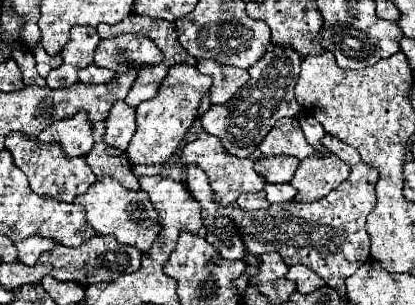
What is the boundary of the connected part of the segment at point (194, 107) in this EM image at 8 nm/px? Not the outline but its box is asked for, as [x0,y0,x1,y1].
[127,65,213,165]

